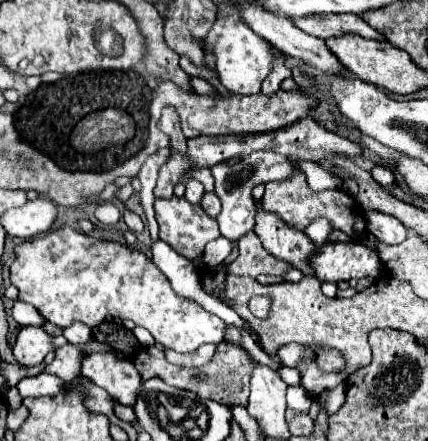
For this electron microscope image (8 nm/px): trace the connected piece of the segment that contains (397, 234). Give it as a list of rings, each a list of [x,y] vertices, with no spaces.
[[[369,210],[365,212],[365,220],[367,220],[367,232],[371,232],[383,244],[389,244],[389,246],[401,244],[407,238],[405,226],[389,214]]]

